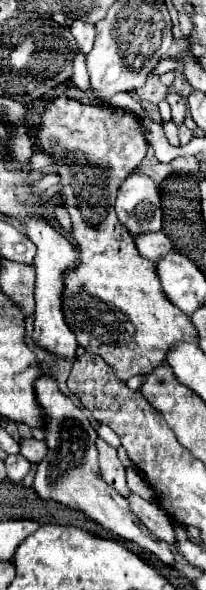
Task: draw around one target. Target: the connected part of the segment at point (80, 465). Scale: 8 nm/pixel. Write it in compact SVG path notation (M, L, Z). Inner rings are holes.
M44 373L36 381L36 397L40 401L40 407L44 407L44 431L46 431L44 443L48 445L48 457L44 457L38 463L38 471L34 477L36 493L42 499L52 499L86 513L104 529L120 535L126 541L138 543L146 551L154 553L162 563L172 565L174 555L170 551L170 545L156 539L142 523L138 523L138 519L132 515L128 507L128 501L100 477L98 453L94 447L94 439L98 435L90 425L90 421L80 411L80 407L76 407L72 399L58 389L56 375Z

